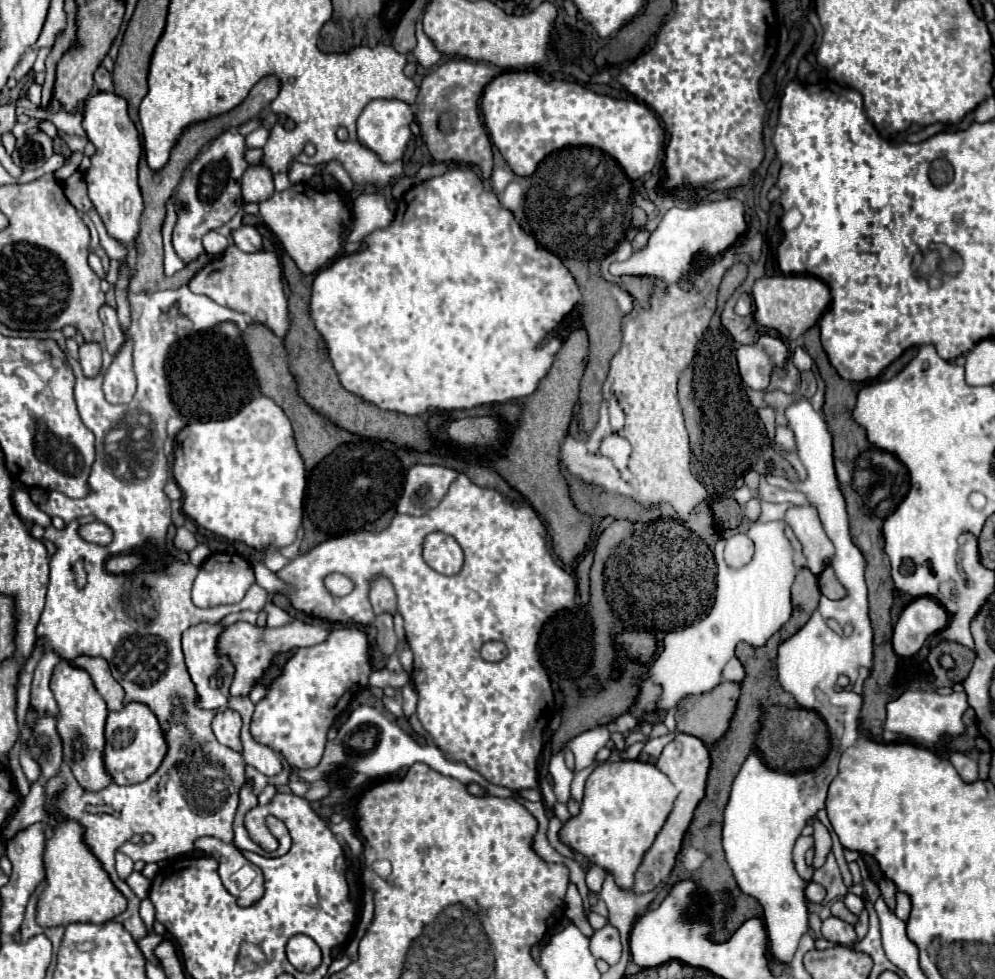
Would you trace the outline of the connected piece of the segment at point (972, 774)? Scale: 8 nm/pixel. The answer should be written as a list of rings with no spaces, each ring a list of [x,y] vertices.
[[[953,752],[951,754],[951,764],[955,766],[955,770],[959,772],[959,776],[965,780],[965,782],[977,782],[977,760],[969,754],[961,754],[961,752]]]

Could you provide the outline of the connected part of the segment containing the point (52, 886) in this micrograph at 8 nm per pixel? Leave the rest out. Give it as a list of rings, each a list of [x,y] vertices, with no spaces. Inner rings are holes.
[[[53,804],[45,806],[45,814],[53,816],[57,824],[51,828],[51,836],[45,842],[43,866],[47,884],[37,900],[37,924],[51,928],[67,926],[71,922],[103,924],[107,920],[113,920],[127,908],[127,900],[115,888],[97,856],[85,844],[85,828],[75,820],[59,816],[59,808]]]

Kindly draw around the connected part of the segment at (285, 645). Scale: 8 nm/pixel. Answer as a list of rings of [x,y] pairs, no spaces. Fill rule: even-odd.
[[[291,620],[289,624],[279,626],[279,628],[261,628],[261,626],[253,626],[247,622],[237,622],[237,624],[227,626],[219,638],[219,650],[221,650],[221,654],[231,658],[231,662],[235,664],[235,670],[237,670],[233,686],[231,686],[231,696],[247,698],[249,692],[253,690],[253,686],[257,684],[257,680],[261,680],[265,670],[271,666],[271,658],[275,654],[289,652],[291,648],[295,647],[321,644],[323,640],[327,640],[328,636],[329,630],[323,624],[305,624],[301,620]]]

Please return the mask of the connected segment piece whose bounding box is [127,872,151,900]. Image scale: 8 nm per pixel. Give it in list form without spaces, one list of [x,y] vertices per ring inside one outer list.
[[[133,872],[129,878],[127,878],[127,884],[131,886],[131,890],[137,894],[137,896],[143,896],[143,900],[147,898],[147,892],[149,892],[149,880],[143,876],[143,874],[139,874],[139,872]]]

